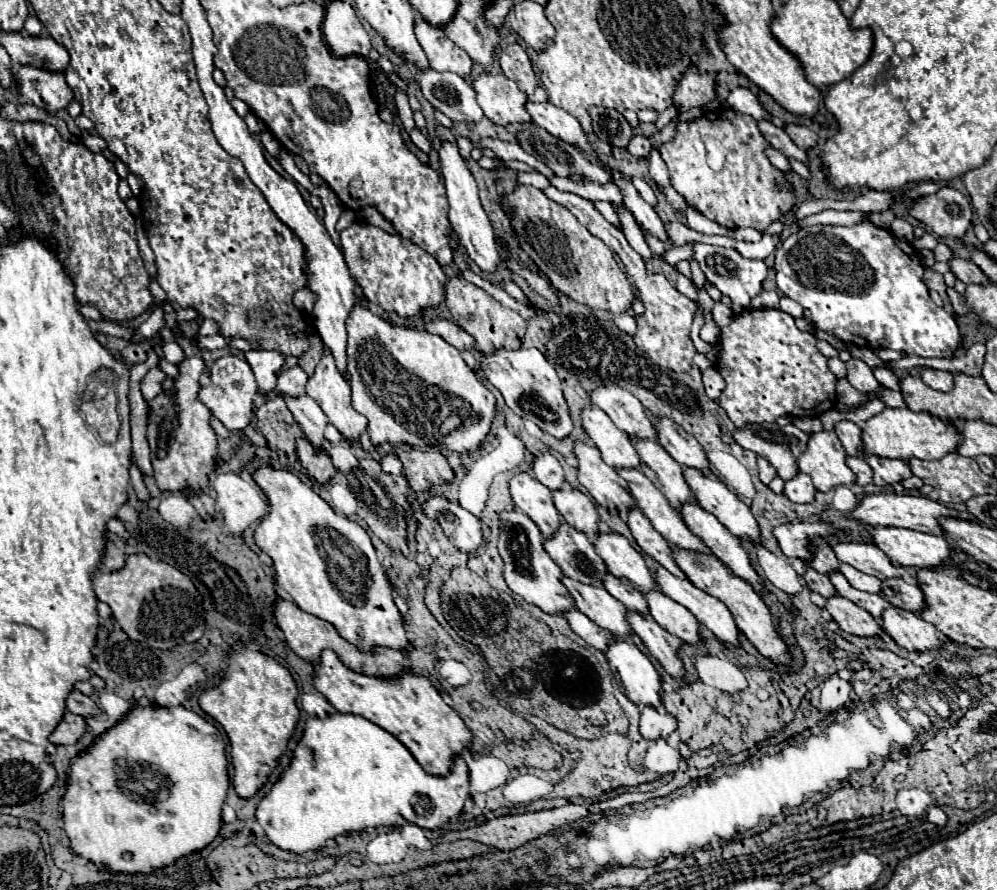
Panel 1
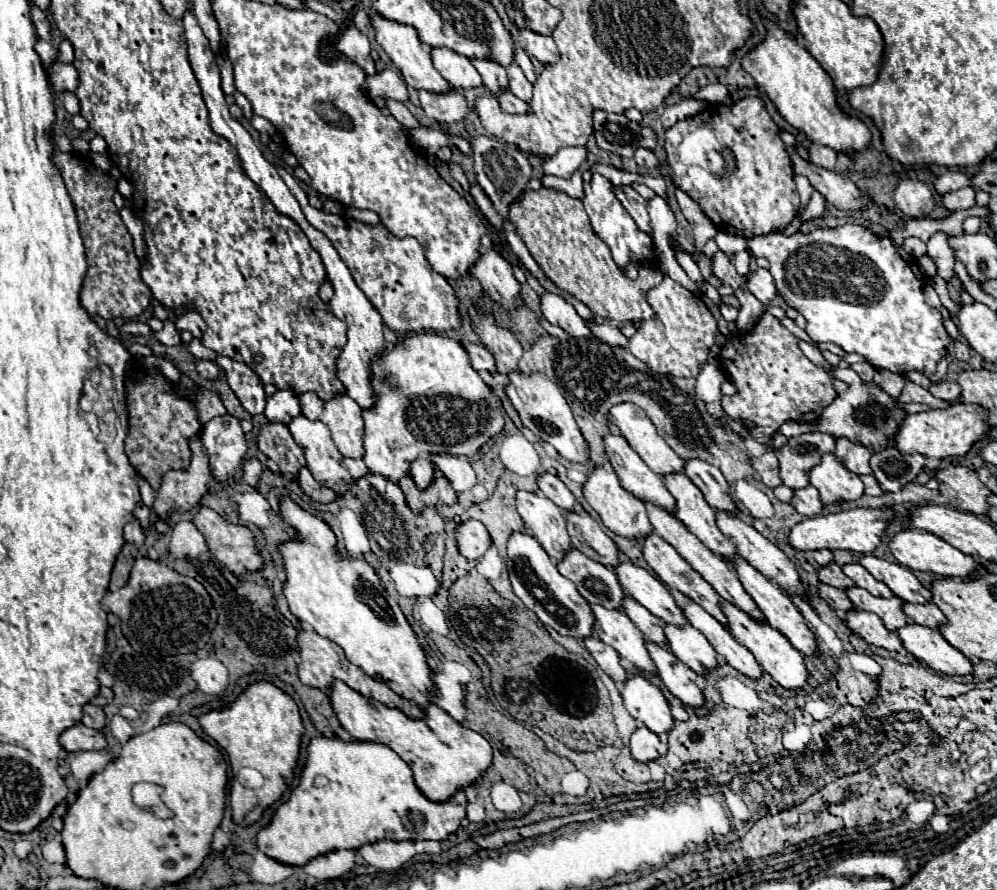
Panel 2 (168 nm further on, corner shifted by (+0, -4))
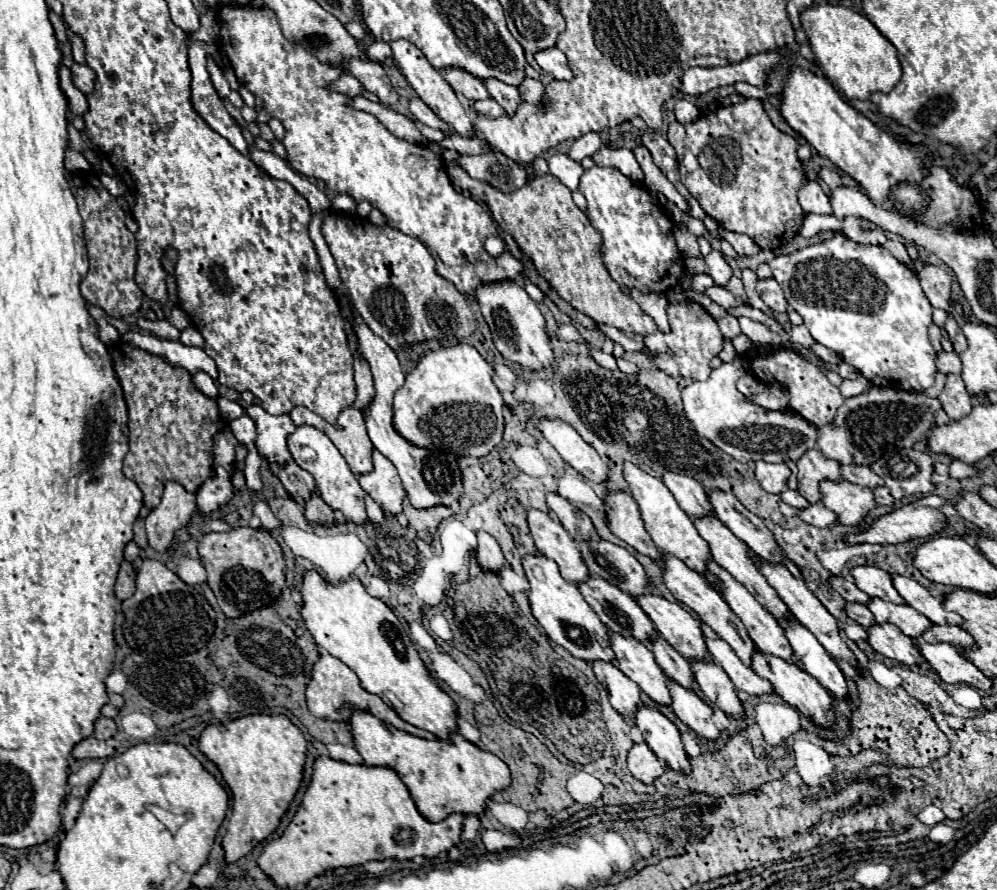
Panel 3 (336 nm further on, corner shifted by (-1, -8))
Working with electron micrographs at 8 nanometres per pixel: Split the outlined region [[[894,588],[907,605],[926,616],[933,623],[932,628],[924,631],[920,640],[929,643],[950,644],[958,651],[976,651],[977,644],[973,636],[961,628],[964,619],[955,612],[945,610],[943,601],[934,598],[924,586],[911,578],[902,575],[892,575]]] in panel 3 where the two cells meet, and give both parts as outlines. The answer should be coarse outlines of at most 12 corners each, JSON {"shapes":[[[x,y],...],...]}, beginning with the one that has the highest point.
{"shapes":[[[892,575],[907,605],[933,625],[962,626],[964,619],[945,610],[919,582]],[[933,625],[920,640],[976,651],[973,636],[961,626]]]}

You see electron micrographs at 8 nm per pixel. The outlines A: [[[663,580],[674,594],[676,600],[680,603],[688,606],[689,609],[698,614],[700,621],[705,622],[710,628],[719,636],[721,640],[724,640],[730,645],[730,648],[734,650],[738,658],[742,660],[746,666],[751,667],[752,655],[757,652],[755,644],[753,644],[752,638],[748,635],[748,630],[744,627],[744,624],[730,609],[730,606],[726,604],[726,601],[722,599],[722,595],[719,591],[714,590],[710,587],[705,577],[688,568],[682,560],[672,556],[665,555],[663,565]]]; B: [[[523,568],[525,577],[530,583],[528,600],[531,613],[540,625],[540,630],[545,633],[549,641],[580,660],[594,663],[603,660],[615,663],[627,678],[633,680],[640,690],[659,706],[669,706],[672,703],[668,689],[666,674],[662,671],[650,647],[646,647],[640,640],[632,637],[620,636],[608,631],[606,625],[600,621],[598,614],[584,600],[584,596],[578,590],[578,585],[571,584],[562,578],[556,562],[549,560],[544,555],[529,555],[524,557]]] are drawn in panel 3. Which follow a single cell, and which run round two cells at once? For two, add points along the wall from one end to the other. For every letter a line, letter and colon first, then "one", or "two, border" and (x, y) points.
A: one
B: two, border (609, 631), (608, 638), (615, 662)

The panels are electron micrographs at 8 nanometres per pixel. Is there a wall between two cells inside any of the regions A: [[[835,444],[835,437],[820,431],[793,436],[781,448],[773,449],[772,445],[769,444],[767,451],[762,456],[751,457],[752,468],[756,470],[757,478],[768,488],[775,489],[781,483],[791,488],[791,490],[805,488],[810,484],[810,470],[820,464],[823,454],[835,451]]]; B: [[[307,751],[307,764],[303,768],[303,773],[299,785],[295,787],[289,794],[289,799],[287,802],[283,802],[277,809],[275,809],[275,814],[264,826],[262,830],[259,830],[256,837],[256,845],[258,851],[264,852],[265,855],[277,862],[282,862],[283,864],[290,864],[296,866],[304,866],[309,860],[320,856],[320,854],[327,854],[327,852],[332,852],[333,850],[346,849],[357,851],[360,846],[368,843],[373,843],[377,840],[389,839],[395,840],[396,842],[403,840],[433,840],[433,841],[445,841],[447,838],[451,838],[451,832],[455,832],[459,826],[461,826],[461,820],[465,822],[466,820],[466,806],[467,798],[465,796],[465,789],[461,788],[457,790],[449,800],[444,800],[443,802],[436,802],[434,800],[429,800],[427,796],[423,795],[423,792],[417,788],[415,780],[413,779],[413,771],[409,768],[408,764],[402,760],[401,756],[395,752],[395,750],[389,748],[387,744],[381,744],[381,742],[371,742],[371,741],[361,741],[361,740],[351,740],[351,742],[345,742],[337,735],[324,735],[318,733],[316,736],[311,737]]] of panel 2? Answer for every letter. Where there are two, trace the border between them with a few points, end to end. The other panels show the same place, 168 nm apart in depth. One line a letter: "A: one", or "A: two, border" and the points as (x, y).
A: two, border (774, 449), (773, 453), (778, 462), (779, 477), (782, 482)
B: one

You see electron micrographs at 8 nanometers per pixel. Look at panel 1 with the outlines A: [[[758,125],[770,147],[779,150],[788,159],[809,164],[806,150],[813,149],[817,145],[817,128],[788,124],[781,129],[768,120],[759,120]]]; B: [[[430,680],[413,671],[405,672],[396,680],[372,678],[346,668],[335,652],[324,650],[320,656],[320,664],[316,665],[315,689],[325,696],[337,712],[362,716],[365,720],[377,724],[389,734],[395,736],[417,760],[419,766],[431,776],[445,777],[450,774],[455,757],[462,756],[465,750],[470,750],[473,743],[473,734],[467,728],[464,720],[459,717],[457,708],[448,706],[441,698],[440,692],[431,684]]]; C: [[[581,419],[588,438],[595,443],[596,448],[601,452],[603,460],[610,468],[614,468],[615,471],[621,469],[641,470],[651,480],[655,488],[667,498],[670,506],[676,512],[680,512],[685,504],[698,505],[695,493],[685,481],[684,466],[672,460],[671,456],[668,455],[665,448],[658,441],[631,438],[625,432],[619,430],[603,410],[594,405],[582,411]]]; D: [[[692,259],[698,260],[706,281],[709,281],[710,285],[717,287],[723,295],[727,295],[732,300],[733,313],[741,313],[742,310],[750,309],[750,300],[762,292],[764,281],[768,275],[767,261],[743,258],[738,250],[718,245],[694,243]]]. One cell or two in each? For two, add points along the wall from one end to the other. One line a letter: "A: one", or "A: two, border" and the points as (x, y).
A: two, border (784, 128), (786, 134), (796, 145), (806, 149)
B: one
C: two, border (631, 438), (630, 440), (640, 458), (639, 468)
D: one

